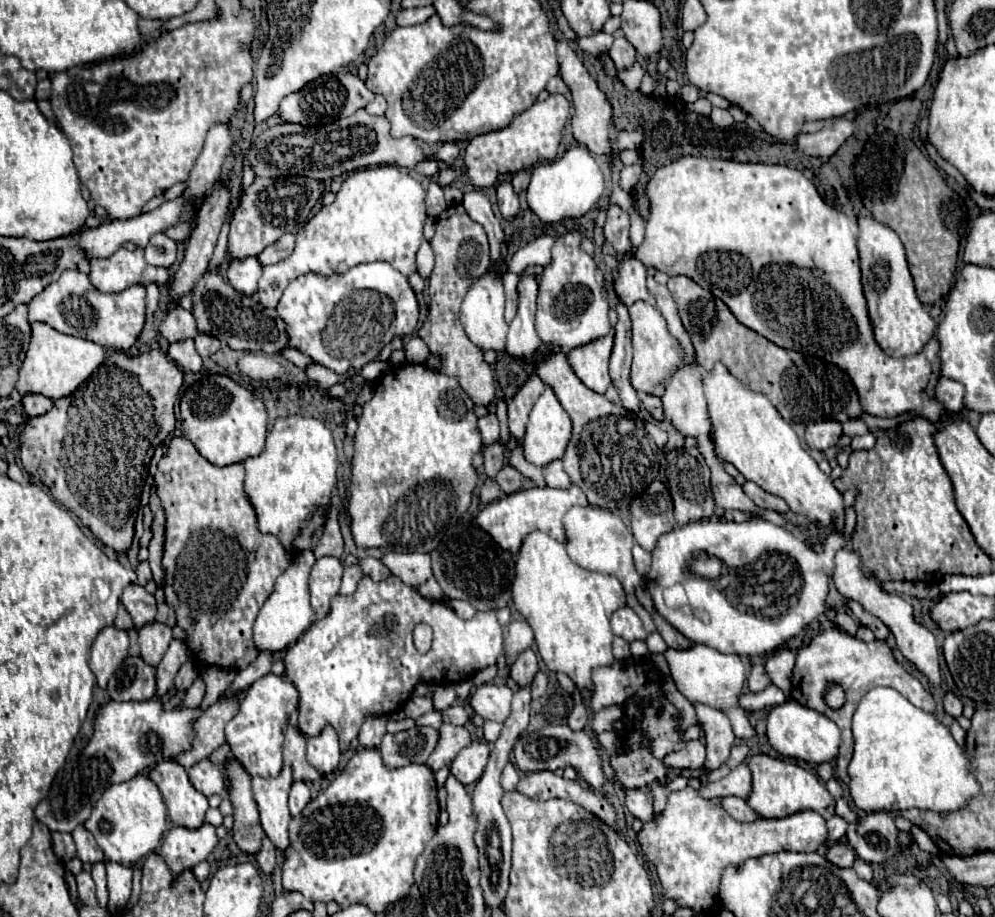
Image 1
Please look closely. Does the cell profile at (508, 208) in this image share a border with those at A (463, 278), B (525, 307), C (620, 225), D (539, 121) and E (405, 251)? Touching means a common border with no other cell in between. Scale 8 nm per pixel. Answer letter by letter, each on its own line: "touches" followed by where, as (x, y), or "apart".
A: apart
B: apart
C: apart
D: touches (501, 179)
E: apart

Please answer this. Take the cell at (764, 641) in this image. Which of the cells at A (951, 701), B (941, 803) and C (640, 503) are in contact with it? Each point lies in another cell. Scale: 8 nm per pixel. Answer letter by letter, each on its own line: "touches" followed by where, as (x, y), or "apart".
A: apart
B: apart
C: touches (660, 535)

